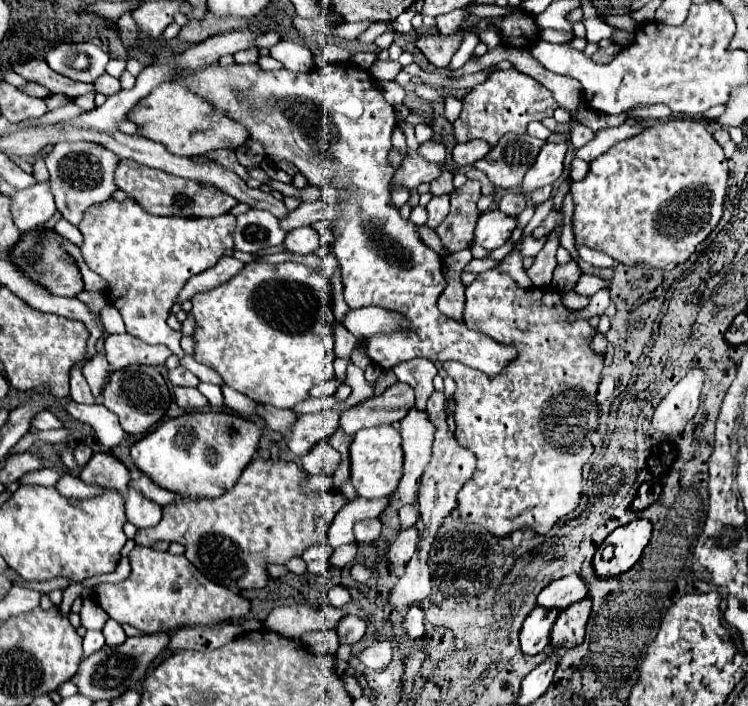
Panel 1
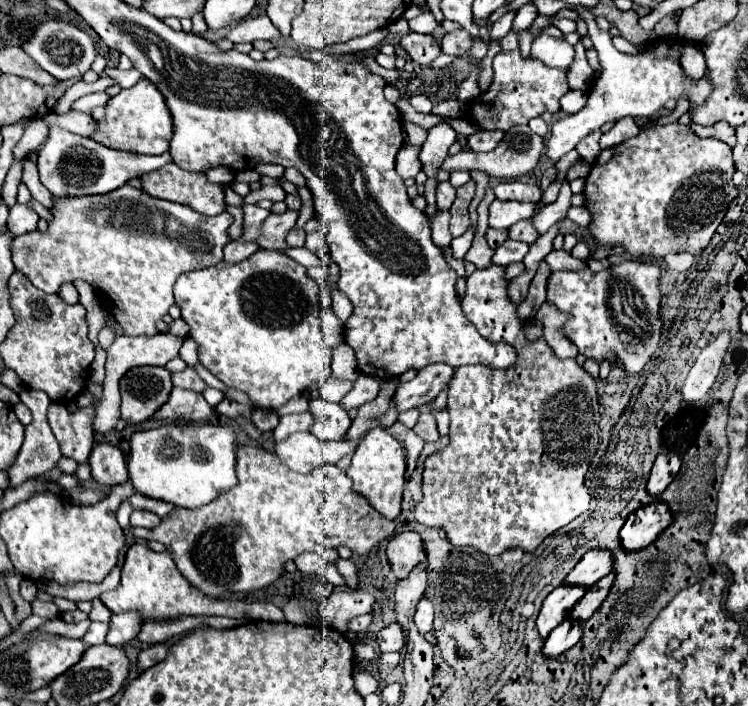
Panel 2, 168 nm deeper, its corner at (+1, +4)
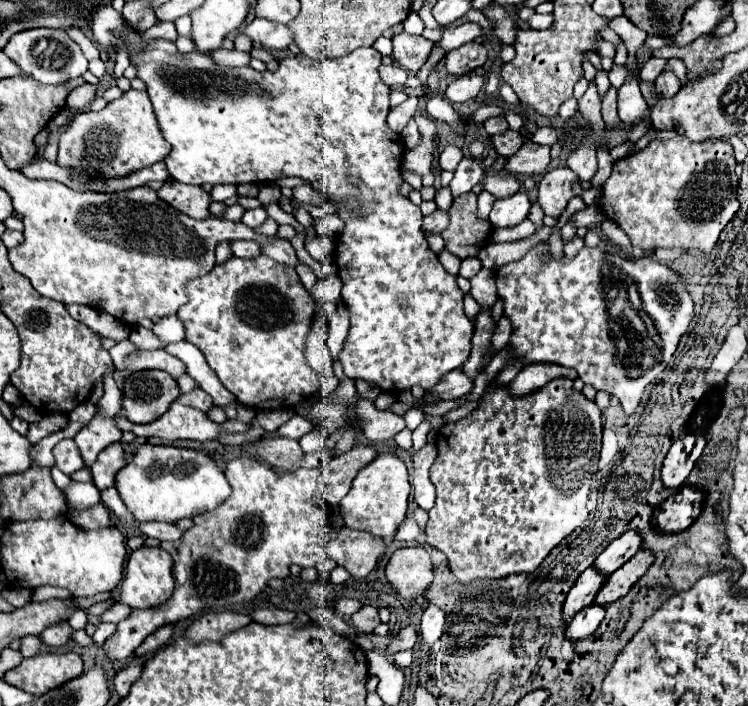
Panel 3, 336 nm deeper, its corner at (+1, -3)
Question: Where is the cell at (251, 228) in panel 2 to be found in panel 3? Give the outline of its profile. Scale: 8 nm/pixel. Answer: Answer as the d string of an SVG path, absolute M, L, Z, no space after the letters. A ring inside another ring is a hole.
M252 208L252 210L246 210L244 212L244 216L242 216L242 222L246 224L246 226L250 226L250 228L256 228L256 226L260 226L264 220L268 218L268 214L266 214L266 208Z

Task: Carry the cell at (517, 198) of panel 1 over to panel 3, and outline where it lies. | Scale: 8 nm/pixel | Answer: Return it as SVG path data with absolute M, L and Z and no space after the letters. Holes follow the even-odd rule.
M486 176L486 180L482 182L482 186L490 194L494 194L496 198L512 196L512 194L516 194L522 188L518 176Z

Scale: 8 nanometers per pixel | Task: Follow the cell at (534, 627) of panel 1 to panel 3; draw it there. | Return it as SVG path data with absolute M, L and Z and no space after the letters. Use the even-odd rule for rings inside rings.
M594 566L586 568L582 572L582 576L574 582L572 590L568 592L568 598L564 602L564 612L562 612L564 618L570 620L572 616L576 616L576 612L580 612L580 608L592 604L598 590L604 586L606 578L608 576L604 572L600 572L598 568L594 568Z

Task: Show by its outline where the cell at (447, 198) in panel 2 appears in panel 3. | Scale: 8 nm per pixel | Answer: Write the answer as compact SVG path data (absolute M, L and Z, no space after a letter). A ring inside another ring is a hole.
M434 212L430 216L424 216L424 228L422 232L428 234L440 234L448 226L448 212Z

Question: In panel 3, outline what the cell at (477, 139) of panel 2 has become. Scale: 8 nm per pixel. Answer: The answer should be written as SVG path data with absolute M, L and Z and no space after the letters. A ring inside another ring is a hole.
M506 130L504 134L496 134L490 138L492 138L496 152L504 158L510 158L512 154L516 154L520 150L520 146L524 144L524 136L520 132L514 132L514 130Z

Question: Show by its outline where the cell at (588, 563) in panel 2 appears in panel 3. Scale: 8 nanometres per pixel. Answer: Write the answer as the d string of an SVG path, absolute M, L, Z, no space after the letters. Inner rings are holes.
M636 530L624 532L620 538L616 538L594 562L594 566L602 568L604 574L612 574L616 568L626 564L638 550L642 548L642 536Z

